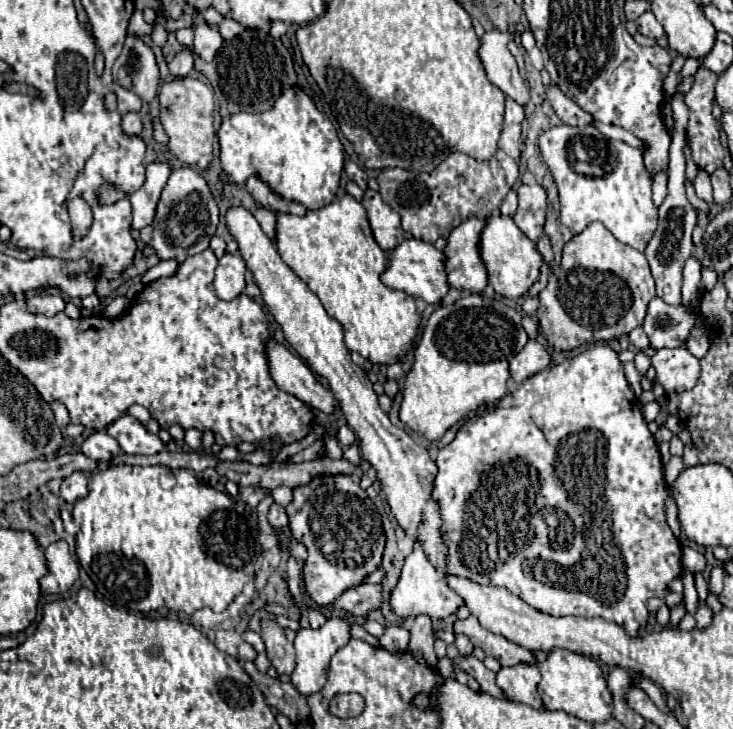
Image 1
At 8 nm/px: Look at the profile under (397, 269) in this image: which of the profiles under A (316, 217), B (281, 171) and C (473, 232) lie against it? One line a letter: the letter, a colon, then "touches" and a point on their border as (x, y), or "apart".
A: touches (393, 288)
B: apart
C: touches (444, 269)

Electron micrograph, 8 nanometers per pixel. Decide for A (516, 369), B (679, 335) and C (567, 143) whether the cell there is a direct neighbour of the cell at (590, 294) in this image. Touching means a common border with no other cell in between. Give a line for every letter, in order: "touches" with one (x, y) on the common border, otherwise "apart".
A: touches (547, 346)
B: touches (646, 310)
C: touches (610, 232)

